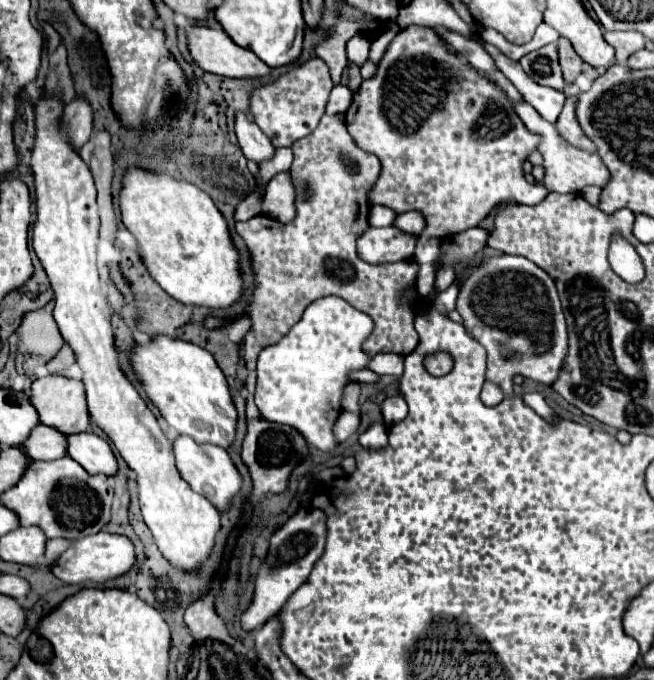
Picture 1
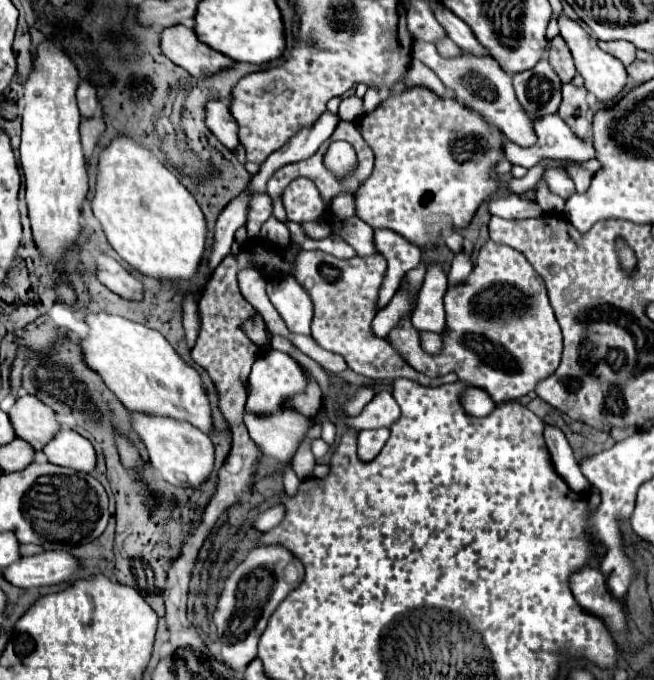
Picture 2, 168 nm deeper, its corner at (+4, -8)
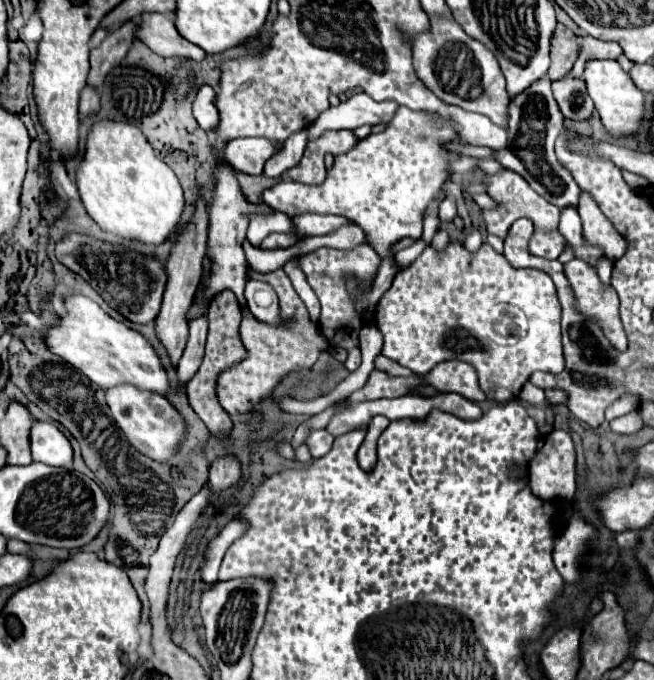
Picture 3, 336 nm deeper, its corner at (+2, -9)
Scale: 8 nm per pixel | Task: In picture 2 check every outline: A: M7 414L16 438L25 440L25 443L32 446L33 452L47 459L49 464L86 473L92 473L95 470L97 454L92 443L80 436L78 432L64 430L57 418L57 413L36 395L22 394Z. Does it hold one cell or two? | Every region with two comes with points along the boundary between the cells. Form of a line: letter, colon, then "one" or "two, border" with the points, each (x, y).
A: two, border (62, 428), (58, 429), (49, 438), (41, 449), (41, 455)

